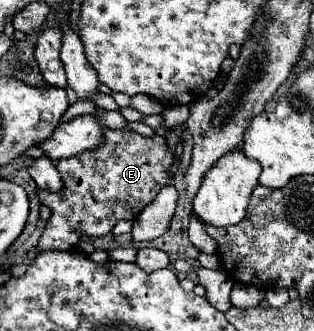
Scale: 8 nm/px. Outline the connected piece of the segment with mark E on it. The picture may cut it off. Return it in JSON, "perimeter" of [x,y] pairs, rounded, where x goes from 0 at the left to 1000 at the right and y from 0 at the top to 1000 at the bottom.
{"perimeter":[[[334,390],[334,420],[341,426],[309,450],[182,486],[207,571],[188,583],[124,577],[131,613],[169,637],[124,722],[124,758],[213,758],[248,737],[258,710],[322,716],[347,704],[373,668],[424,668],[449,631],[494,601],[506,571],[541,556],[548,532],[532,535],[532,505],[551,492],[551,468],[519,414],[494,408],[475,420],[417,396]]]}

